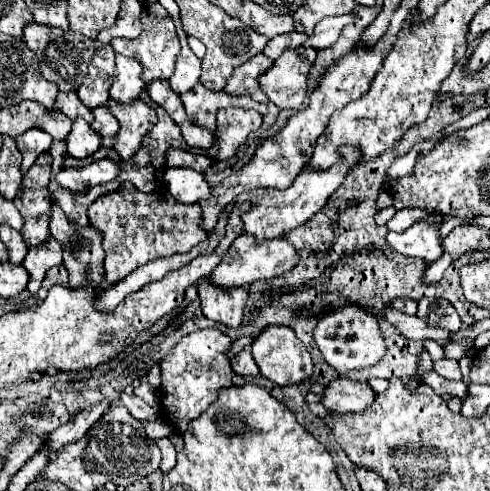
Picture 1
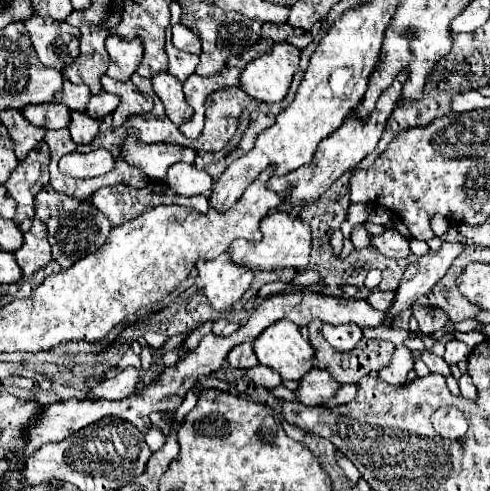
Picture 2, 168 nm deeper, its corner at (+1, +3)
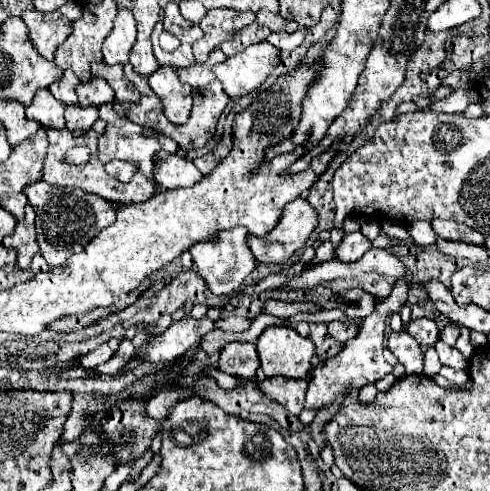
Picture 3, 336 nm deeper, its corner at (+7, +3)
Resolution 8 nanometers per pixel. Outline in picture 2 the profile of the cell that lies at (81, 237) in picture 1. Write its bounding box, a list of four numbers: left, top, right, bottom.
[36,185,112,267]

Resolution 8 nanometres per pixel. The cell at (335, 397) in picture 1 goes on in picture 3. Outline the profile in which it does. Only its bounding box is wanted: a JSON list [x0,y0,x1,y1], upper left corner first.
[256,377,310,415]

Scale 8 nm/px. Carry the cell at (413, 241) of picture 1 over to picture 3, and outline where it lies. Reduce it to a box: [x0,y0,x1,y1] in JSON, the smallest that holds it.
[334,231,372,261]

